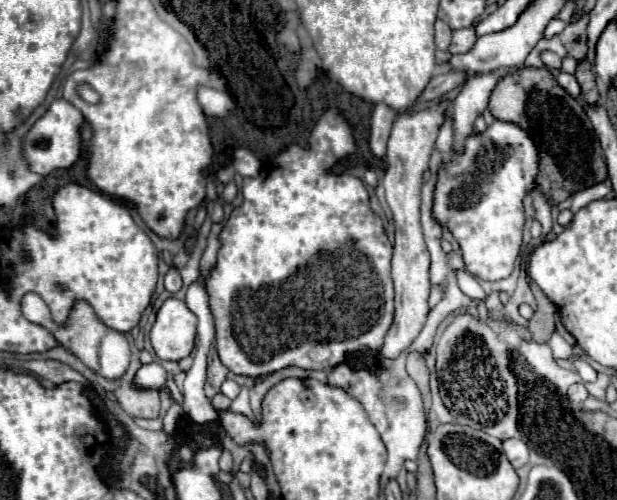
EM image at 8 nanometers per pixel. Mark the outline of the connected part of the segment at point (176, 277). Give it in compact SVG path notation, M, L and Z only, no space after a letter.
M170 268L166 272L166 276L164 276L164 288L168 292L178 292L182 288L182 278L180 278L180 274L178 274L176 268Z

